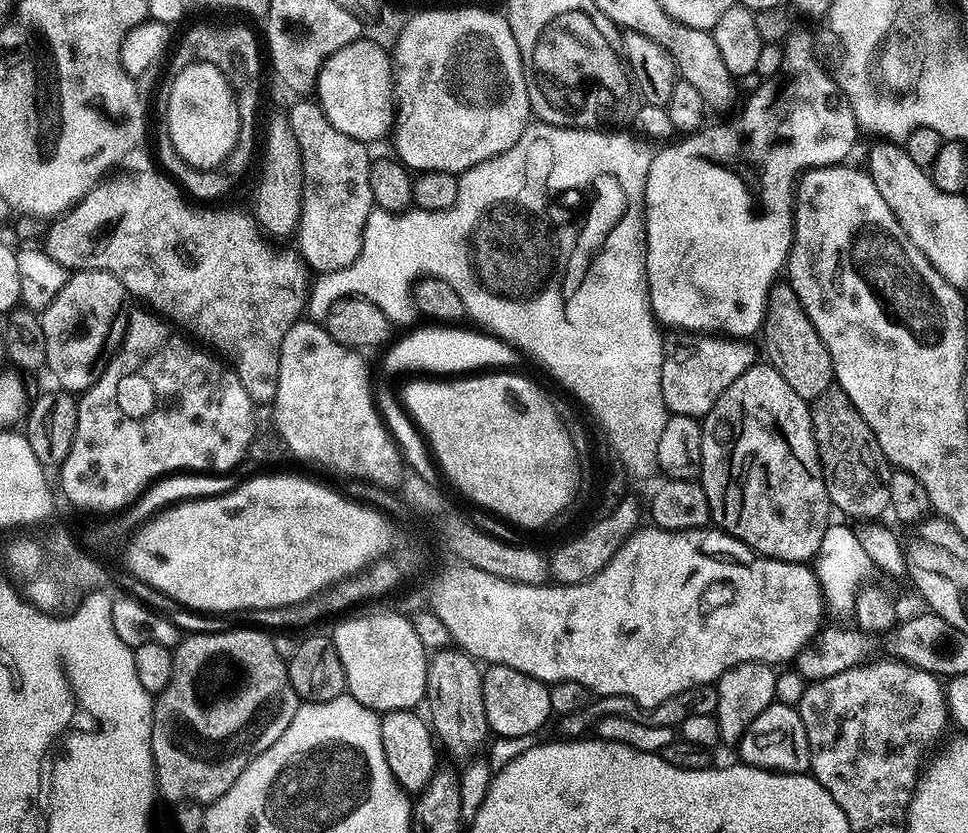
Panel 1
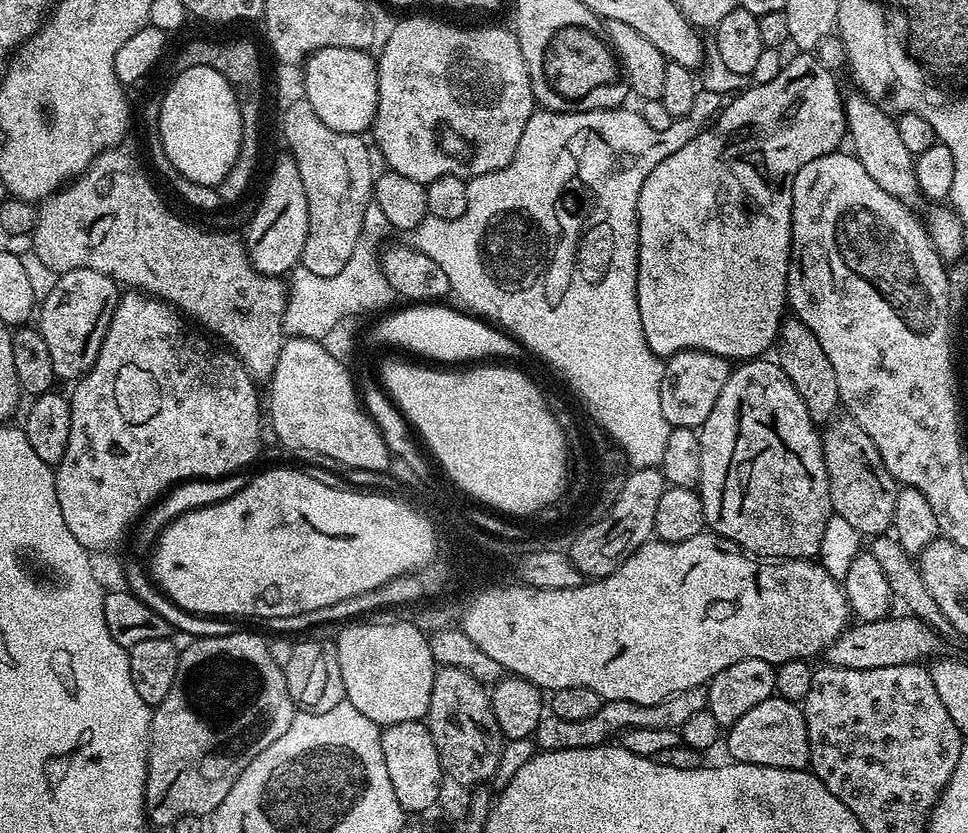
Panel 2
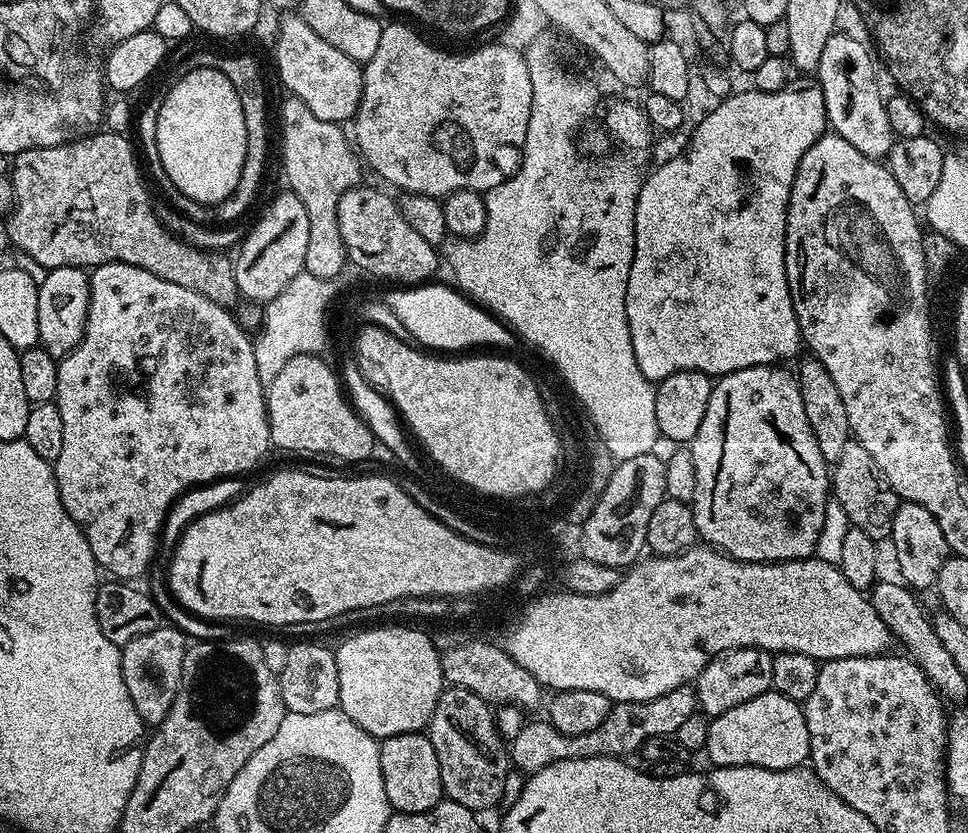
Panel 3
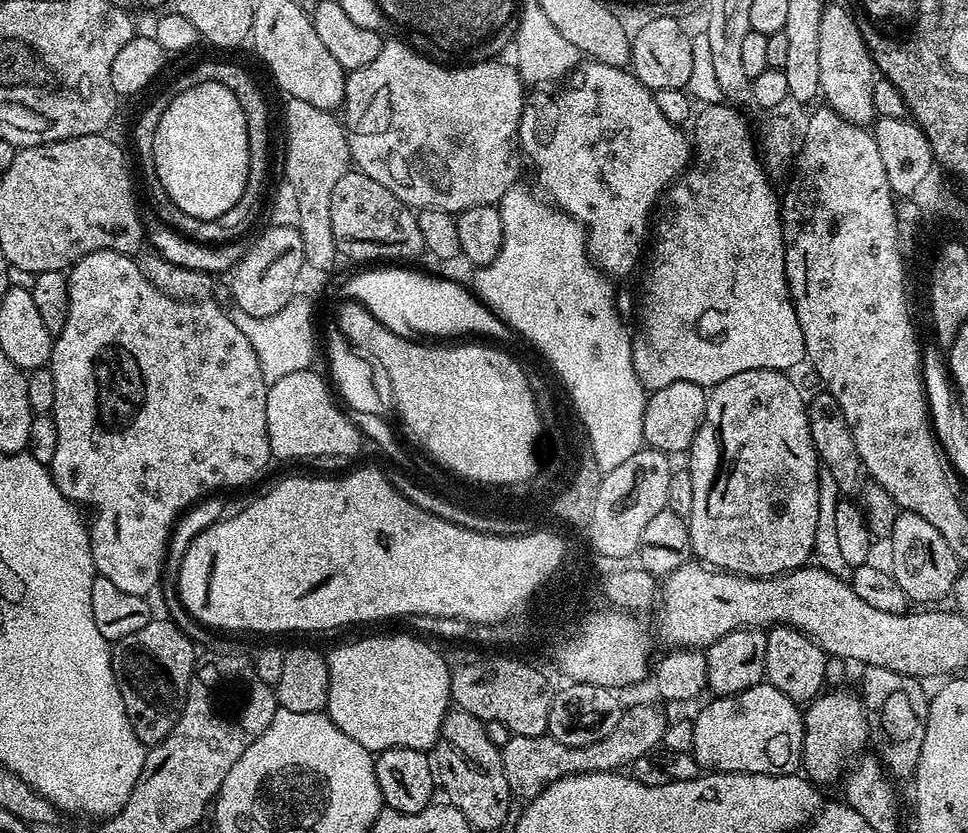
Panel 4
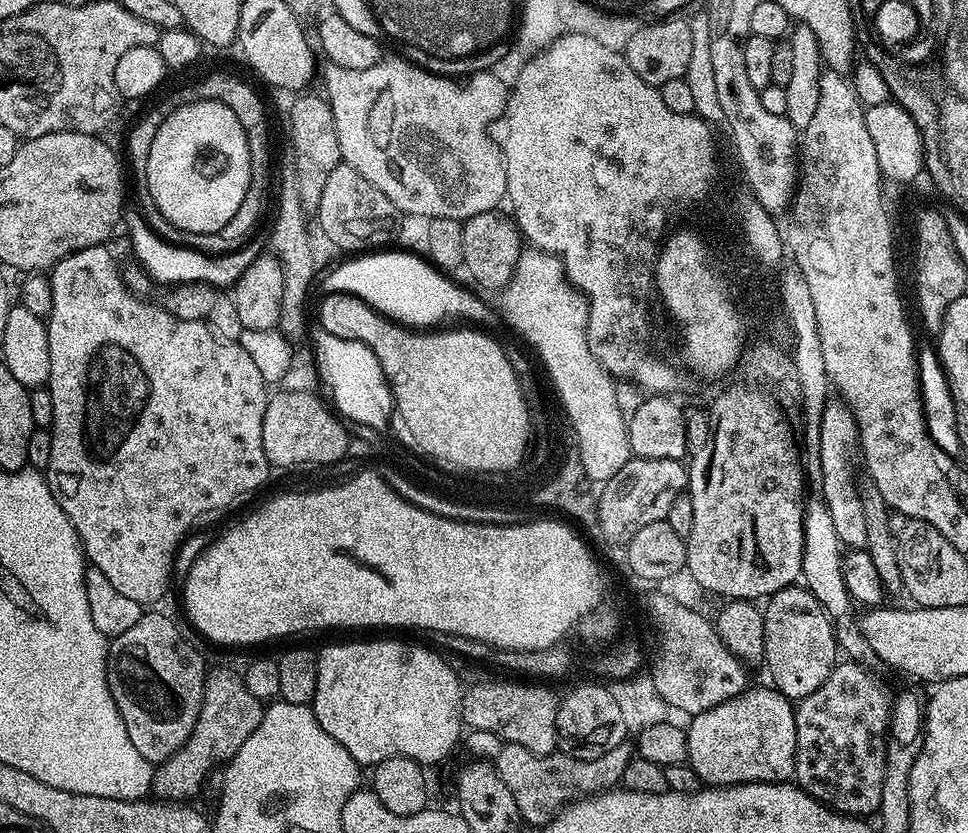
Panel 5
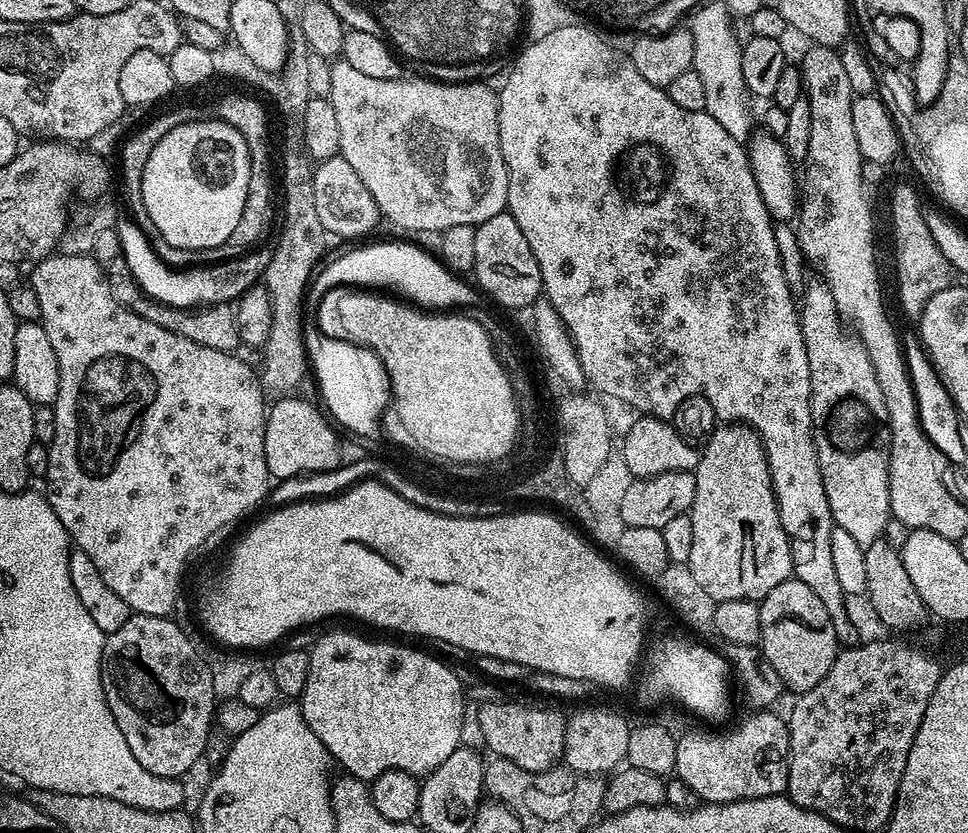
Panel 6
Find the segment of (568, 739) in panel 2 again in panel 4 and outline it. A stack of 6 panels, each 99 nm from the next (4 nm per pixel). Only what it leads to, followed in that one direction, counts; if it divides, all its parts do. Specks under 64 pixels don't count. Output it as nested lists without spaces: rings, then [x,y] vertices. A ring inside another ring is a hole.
[[[636,704],[633,708],[625,707],[616,729],[592,744],[572,747],[563,745],[562,742],[556,741],[554,737],[547,734],[543,736],[512,736],[510,742],[506,742],[506,746],[500,749],[502,766],[505,767],[506,780],[509,783],[511,795],[516,798],[521,796],[521,801],[527,802],[533,800],[543,788],[558,782],[564,776],[573,776],[583,772],[619,772],[627,769],[638,758],[649,755],[653,751],[651,748],[659,749],[661,747],[664,732],[669,723],[669,717],[664,717],[654,705]]]

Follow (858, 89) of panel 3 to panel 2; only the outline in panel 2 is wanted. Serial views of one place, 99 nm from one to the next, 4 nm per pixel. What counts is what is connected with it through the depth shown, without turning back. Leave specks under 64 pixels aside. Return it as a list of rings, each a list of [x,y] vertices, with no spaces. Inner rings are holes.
[[[852,90],[844,96],[844,117],[848,123],[847,139],[852,140],[851,151],[866,166],[870,173],[870,178],[882,186],[888,194],[894,194],[907,205],[913,203],[912,199],[920,196],[920,187],[916,181],[916,161],[906,150],[906,145],[902,143],[902,138],[898,134],[898,126],[893,117],[888,117],[883,112],[881,105],[864,95],[859,90]]]

